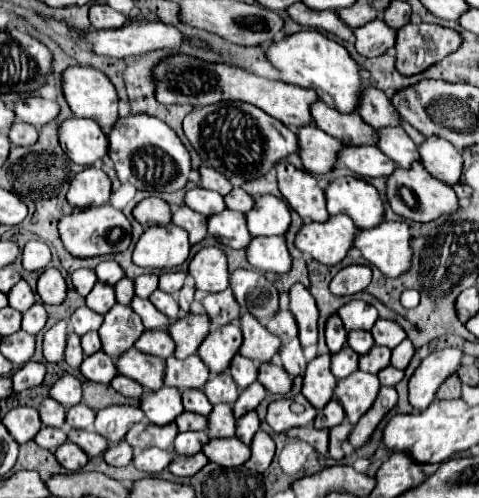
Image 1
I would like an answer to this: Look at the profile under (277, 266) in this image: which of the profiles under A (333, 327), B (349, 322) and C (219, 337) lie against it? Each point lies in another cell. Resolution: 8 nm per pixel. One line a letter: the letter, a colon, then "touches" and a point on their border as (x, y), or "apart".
A: apart
B: apart
C: apart

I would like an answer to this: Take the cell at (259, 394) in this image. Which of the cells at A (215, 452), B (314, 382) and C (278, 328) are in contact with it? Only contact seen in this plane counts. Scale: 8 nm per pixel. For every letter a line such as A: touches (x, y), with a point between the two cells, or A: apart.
A: apart
B: apart
C: apart

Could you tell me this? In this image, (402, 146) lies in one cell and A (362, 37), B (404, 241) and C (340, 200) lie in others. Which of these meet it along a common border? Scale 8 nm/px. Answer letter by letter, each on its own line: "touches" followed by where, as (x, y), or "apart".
A: apart
B: apart
C: apart

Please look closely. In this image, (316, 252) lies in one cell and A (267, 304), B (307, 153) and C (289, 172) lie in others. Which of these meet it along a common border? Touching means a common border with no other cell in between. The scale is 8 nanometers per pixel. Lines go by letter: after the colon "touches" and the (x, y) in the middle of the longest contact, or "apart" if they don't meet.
A: apart
B: apart
C: touches (318, 221)

